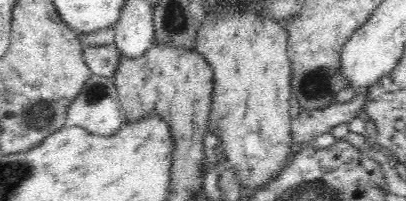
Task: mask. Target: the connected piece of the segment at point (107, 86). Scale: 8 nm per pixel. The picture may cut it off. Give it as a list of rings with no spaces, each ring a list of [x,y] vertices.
[[[92,74],[67,107],[64,127],[78,126],[94,135],[114,135],[124,123],[113,78]]]

